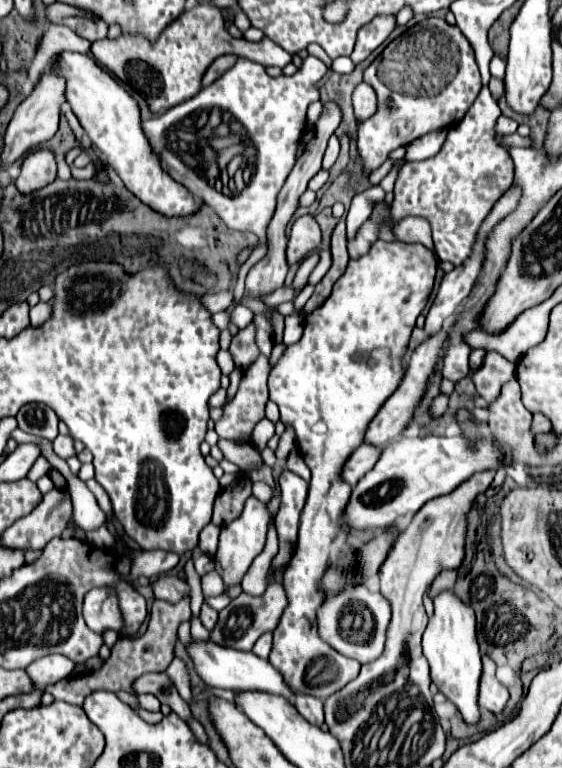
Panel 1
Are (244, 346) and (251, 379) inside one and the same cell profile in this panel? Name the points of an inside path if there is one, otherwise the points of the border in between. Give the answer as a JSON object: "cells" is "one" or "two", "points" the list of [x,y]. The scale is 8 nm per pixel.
{"cells":"two","points":[[242,371],[248,369],[248,366],[251,366],[252,362],[255,362],[256,358],[258,358],[258,356],[261,353]]}

